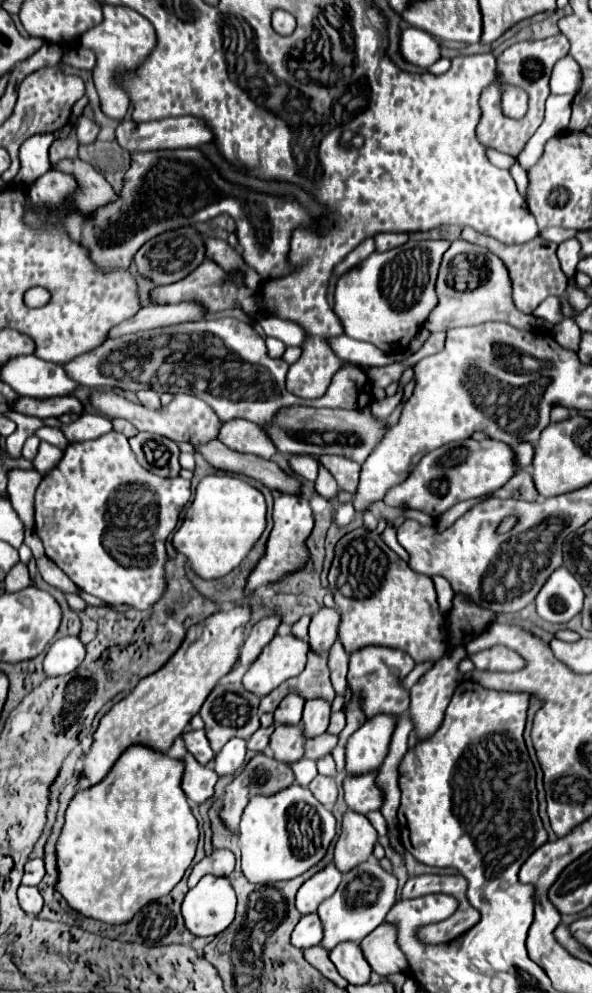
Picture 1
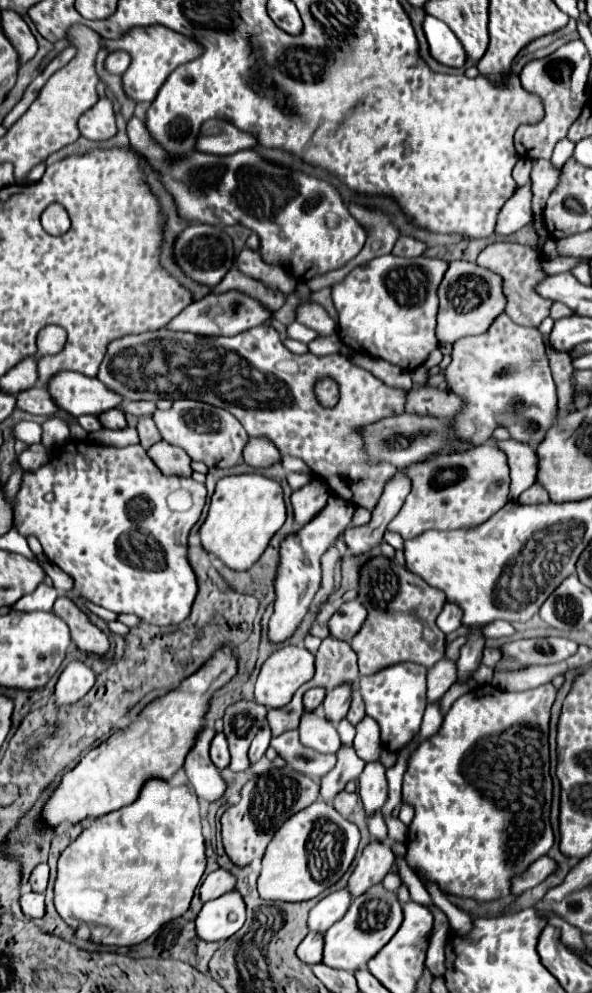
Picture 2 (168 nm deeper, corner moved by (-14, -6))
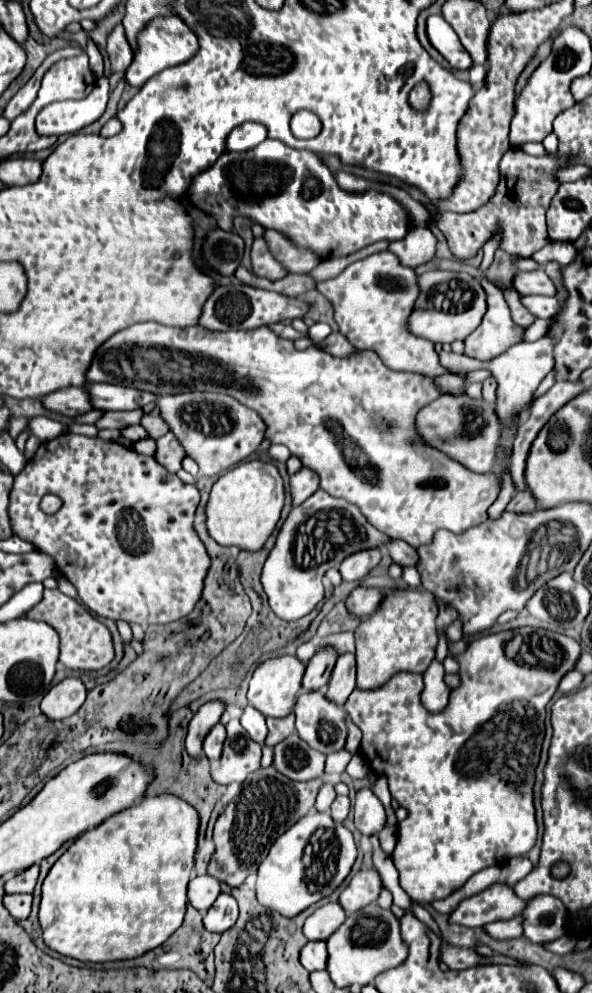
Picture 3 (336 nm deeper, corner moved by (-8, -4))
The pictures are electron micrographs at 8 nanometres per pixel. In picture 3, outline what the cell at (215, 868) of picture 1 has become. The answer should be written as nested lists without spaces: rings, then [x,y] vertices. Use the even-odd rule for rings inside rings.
[[[200,875],[188,883],[188,905],[192,905],[202,915],[212,907],[218,895],[220,895],[220,883],[214,877]]]

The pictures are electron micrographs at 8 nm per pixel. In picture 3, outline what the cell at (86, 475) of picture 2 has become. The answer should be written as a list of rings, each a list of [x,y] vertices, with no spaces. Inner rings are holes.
[[[64,433],[48,443],[42,443],[36,451],[36,455],[26,463],[24,471],[20,475],[14,477],[14,489],[10,493],[10,517],[12,517],[12,529],[18,537],[24,537],[24,541],[30,541],[38,551],[48,553],[56,565],[58,571],[64,573],[68,577],[68,581],[72,581],[78,589],[80,601],[94,611],[100,617],[108,617],[114,621],[126,621],[126,623],[140,623],[140,625],[152,625],[152,623],[172,623],[178,621],[182,617],[186,617],[188,613],[192,613],[192,609],[196,607],[196,603],[202,597],[202,589],[204,589],[204,579],[210,571],[212,559],[204,547],[204,543],[200,541],[200,537],[196,537],[198,533],[194,531],[194,511],[200,503],[200,493],[194,485],[186,485],[182,483],[174,473],[164,471],[164,467],[154,459],[154,457],[144,457],[138,455],[134,449],[126,449],[120,443],[104,443],[100,437],[84,437],[84,435],[76,435],[76,433]],[[46,493],[56,493],[64,503],[60,507],[60,511],[56,515],[46,515],[40,509],[40,495]]]

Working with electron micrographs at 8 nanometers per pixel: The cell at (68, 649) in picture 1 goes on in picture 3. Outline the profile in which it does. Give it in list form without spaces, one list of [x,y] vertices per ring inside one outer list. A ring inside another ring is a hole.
[[[68,677],[54,685],[42,699],[40,709],[52,721],[62,721],[72,717],[86,699],[86,687],[80,679]]]

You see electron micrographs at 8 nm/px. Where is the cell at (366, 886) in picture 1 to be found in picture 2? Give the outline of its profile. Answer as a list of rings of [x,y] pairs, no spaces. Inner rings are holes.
[[[382,883],[372,885],[366,893],[356,897],[346,911],[346,915],[334,923],[326,931],[326,947],[324,947],[324,961],[326,965],[334,969],[344,969],[344,971],[356,971],[356,969],[366,969],[368,959],[372,959],[398,931],[402,923],[402,905],[396,897],[394,891],[388,891]]]

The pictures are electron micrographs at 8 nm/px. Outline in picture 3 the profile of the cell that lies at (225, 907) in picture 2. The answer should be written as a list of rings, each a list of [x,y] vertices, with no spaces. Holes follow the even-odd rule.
[[[220,893],[204,917],[204,927],[212,933],[224,933],[236,923],[236,919],[238,919],[236,899],[228,893]]]

